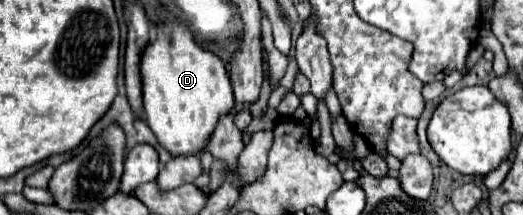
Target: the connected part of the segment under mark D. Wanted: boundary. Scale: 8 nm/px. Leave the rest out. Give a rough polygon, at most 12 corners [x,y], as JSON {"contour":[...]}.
{"contour":[[179,18],[141,52],[145,120],[199,154],[235,106],[225,62]]}

